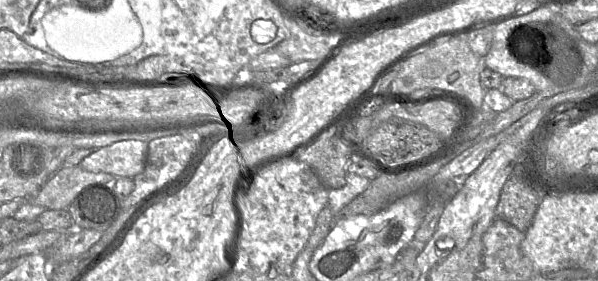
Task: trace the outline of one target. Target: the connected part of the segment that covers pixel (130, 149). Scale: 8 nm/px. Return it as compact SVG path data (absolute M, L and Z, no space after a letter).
M137 140L119 141L91 151L80 163L89 172L133 179L145 167L148 145Z

